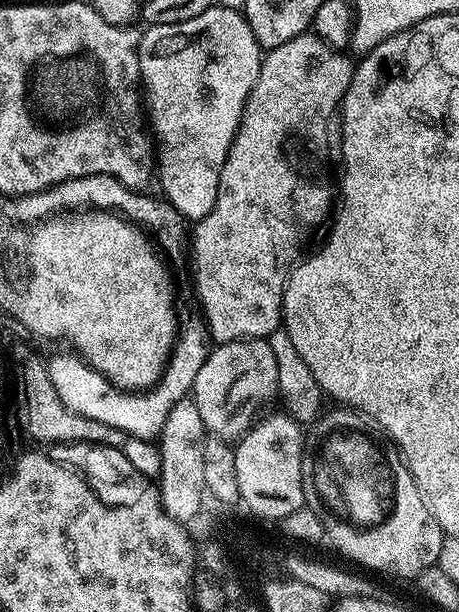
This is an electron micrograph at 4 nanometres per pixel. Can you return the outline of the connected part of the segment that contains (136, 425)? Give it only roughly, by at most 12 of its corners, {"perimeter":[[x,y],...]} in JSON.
{"perimeter":[[202,315],[181,322],[153,389],[123,391],[81,357],[49,366],[76,415],[157,442],[212,348]]}

